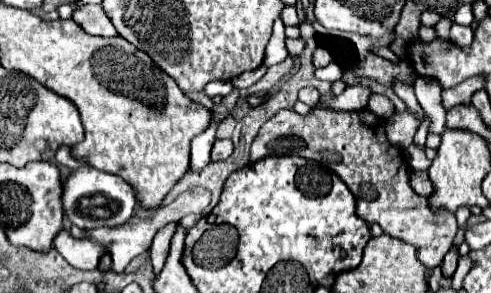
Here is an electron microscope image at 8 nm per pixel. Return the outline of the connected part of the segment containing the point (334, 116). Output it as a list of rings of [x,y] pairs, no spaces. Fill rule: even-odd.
[[[314,107],[308,115],[298,115],[292,109],[282,109],[278,111],[258,133],[250,147],[250,163],[256,163],[268,155],[298,155],[304,159],[312,161],[324,161],[324,157],[330,157],[330,169],[342,177],[342,181],[350,187],[350,191],[356,197],[356,213],[360,219],[366,223],[378,223],[384,233],[408,241],[410,245],[416,245],[420,249],[420,261],[434,269],[436,265],[442,263],[444,255],[452,247],[454,235],[458,231],[456,217],[454,213],[448,213],[448,209],[432,209],[428,205],[426,197],[420,197],[412,185],[410,185],[410,167],[406,153],[392,145],[386,137],[386,123],[378,115],[374,115],[368,109],[360,111],[334,111],[326,107]]]

